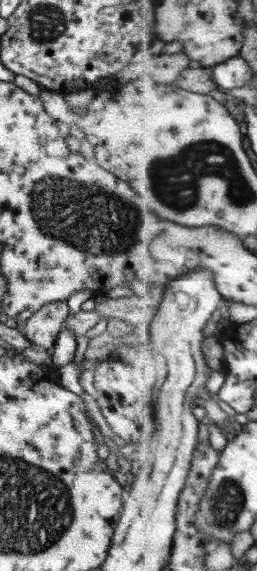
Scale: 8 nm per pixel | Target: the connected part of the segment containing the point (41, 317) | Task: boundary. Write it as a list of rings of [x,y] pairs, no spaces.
[[[57,301],[42,306],[38,312],[24,322],[25,339],[35,346],[42,346],[51,351],[59,332],[65,326],[67,315],[69,315],[67,301]]]

